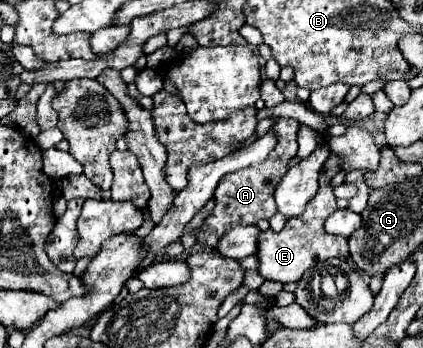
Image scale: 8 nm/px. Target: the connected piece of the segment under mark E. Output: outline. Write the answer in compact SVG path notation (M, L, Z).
M331 153L331 157L323 165L323 173L319 177L319 191L313 197L313 201L307 205L303 215L291 217L279 233L275 233L271 229L259 233L259 247L257 247L259 267L257 267L257 271L265 279L279 281L279 283L295 283L295 281L301 279L301 275L309 267L313 267L319 261L325 261L325 259L331 259L331 257L339 257L339 259L349 257L347 239L337 237L337 235L329 235L329 233L325 233L325 227L323 227L325 219L337 209L337 199L333 195L331 179L339 171L341 171L341 157L335 157L335 153Z

